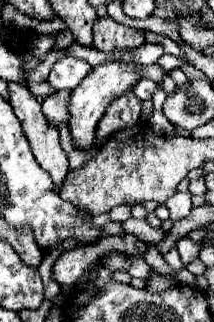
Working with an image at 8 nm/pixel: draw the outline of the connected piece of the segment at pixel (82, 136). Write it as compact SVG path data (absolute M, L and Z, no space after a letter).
M114 60L114 62L104 62L96 68L92 68L92 72L80 82L80 86L76 86L72 90L70 96L70 134L72 134L72 144L74 146L90 146L94 140L94 130L98 120L104 116L108 104L112 100L116 100L116 96L122 96L126 90L130 90L140 78L142 78L142 66L140 64L132 64L132 62L124 62L124 60Z

